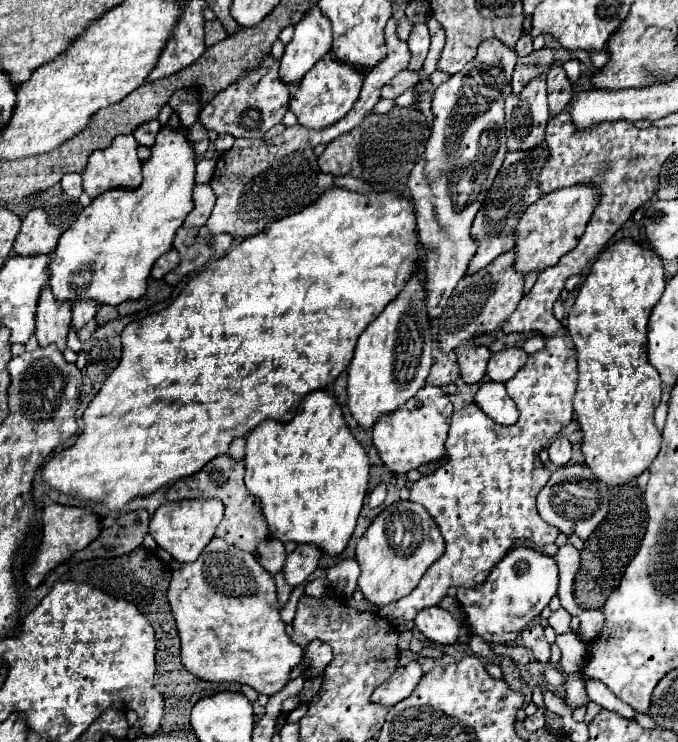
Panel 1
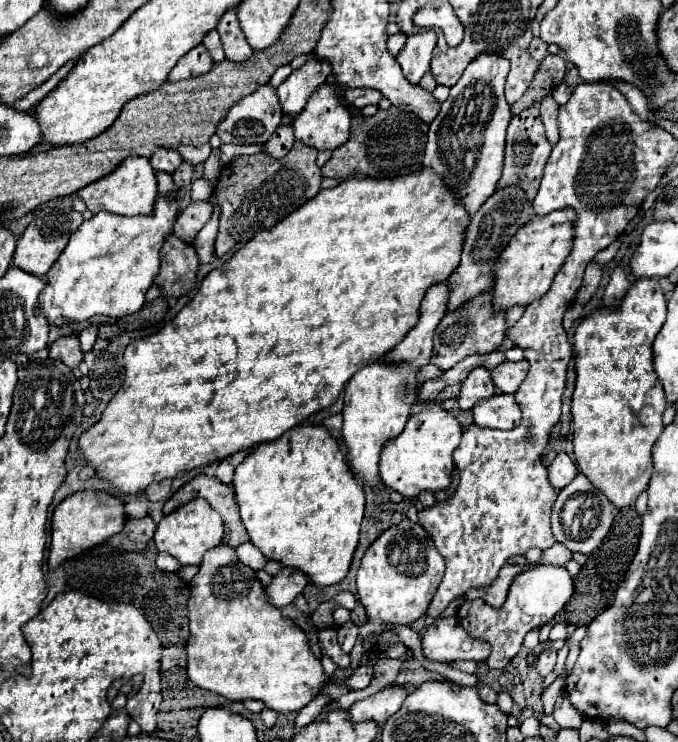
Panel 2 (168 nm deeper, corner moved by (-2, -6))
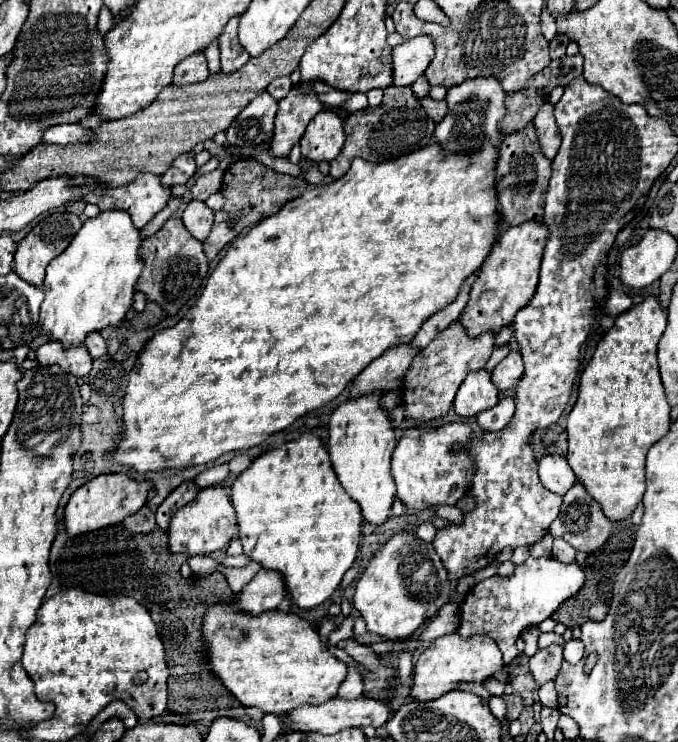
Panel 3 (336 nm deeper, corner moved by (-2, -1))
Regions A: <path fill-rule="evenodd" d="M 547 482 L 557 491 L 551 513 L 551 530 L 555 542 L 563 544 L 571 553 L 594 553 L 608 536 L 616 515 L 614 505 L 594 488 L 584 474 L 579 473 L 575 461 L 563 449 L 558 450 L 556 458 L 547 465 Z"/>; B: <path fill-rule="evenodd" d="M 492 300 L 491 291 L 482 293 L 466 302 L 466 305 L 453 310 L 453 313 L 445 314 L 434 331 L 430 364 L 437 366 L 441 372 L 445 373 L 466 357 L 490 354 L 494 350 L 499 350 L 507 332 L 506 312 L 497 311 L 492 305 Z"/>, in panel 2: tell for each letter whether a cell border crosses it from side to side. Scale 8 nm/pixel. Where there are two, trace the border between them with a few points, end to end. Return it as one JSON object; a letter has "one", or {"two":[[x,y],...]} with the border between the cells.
{"A":{"two":[[578,472],[568,485],[557,491]]},"B":"one"}

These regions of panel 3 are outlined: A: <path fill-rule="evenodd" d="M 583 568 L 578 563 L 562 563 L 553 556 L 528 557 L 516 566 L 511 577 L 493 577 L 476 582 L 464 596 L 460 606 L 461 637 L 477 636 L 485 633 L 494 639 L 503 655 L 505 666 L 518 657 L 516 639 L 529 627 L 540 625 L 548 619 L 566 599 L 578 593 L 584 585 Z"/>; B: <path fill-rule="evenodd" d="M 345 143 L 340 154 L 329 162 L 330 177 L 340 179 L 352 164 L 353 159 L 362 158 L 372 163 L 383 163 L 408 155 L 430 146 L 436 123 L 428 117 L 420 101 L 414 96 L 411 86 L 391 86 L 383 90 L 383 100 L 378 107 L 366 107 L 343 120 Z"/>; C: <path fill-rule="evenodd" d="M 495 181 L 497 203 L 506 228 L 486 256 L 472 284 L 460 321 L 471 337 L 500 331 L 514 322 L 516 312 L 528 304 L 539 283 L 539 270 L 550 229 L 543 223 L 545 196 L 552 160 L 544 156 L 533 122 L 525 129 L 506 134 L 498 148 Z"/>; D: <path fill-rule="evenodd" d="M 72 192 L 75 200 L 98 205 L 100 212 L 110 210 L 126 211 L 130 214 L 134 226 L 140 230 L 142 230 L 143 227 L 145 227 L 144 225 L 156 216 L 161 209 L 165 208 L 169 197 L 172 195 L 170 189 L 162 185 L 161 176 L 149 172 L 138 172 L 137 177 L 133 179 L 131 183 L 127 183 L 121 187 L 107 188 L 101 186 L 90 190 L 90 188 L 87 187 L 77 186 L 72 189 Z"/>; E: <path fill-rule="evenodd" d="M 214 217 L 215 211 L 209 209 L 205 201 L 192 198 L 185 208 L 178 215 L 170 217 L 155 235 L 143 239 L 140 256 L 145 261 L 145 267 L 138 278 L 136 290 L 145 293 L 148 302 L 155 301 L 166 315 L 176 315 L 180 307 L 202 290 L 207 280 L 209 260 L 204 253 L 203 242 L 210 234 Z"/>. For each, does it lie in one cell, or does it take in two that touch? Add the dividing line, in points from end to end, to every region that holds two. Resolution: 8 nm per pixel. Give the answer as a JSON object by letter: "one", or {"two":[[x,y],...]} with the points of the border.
{"A":"one","B":"one","C":{"two":[[542,222],[530,219],[515,225],[506,226]]},"D":"one","E":{"two":[[179,213],[183,226],[202,242]]}}

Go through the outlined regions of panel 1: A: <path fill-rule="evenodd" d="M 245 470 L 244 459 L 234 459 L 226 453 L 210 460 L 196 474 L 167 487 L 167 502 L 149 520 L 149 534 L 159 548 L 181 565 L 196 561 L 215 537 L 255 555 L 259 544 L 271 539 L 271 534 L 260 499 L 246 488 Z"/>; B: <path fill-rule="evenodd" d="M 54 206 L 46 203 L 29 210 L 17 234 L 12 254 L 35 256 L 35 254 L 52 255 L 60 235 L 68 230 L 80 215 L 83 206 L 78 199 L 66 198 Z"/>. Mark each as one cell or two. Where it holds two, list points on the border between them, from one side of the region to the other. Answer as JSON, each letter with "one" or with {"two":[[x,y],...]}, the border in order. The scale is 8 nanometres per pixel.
{"A":{"two":[[167,501],[184,498],[215,497],[224,508],[214,533],[215,536]]},"B":"one"}

